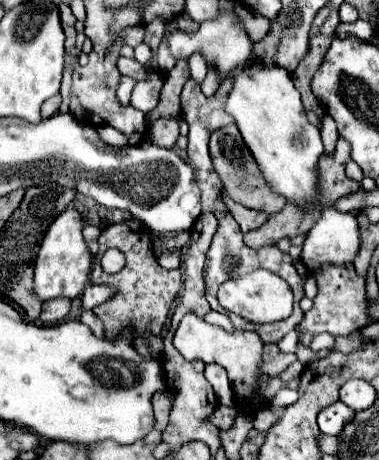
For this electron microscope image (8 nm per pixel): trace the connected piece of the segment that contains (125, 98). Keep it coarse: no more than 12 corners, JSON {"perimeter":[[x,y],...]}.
{"perimeter":[[120,77],[116,97],[120,105],[130,105],[132,77]]}

